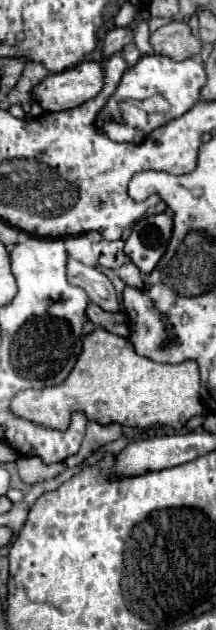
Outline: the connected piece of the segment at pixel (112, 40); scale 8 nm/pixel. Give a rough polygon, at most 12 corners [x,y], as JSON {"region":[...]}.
{"region":[[126,27],[108,31],[102,45],[102,57],[122,51],[132,43],[132,31]]}

